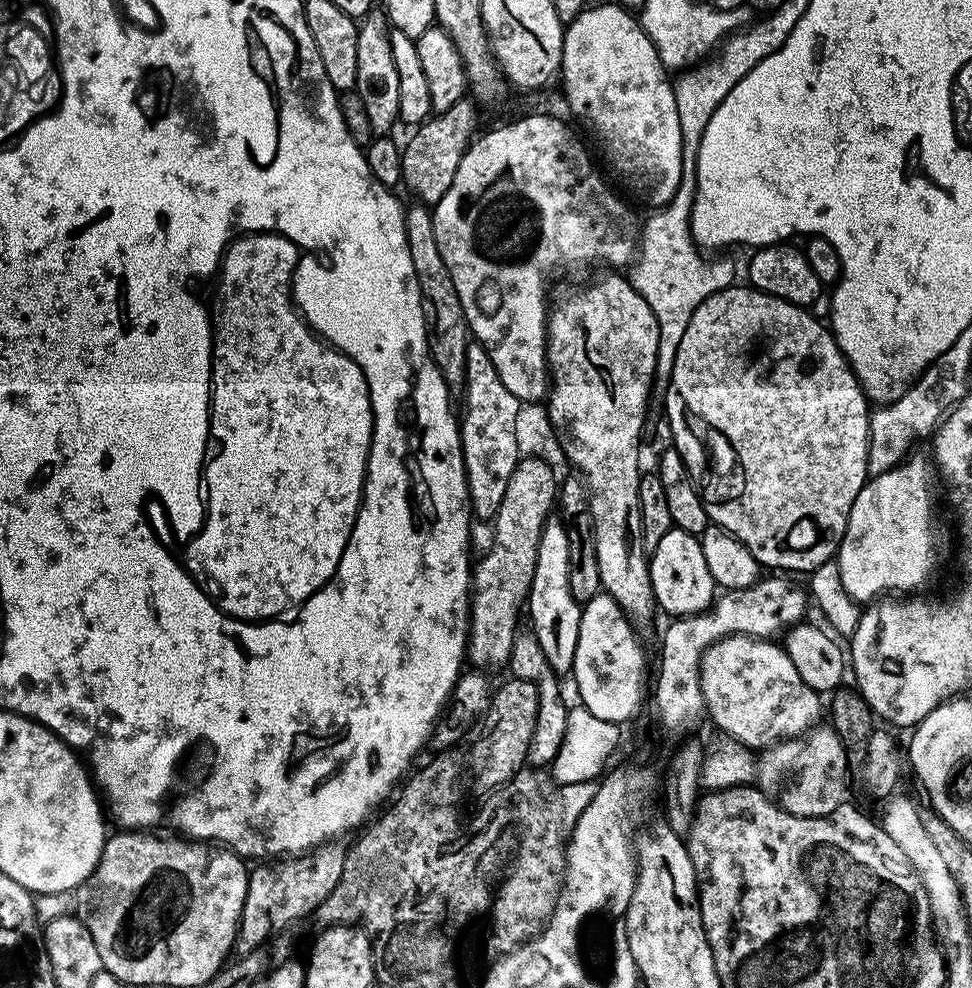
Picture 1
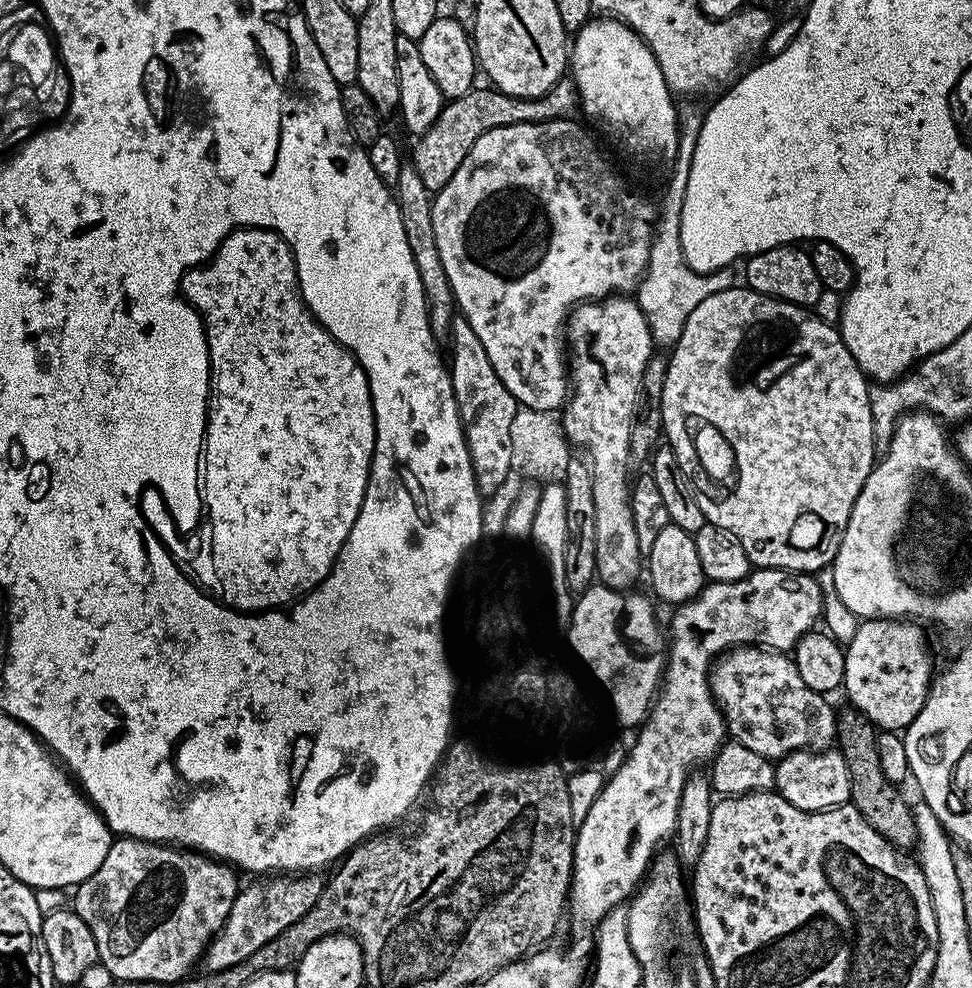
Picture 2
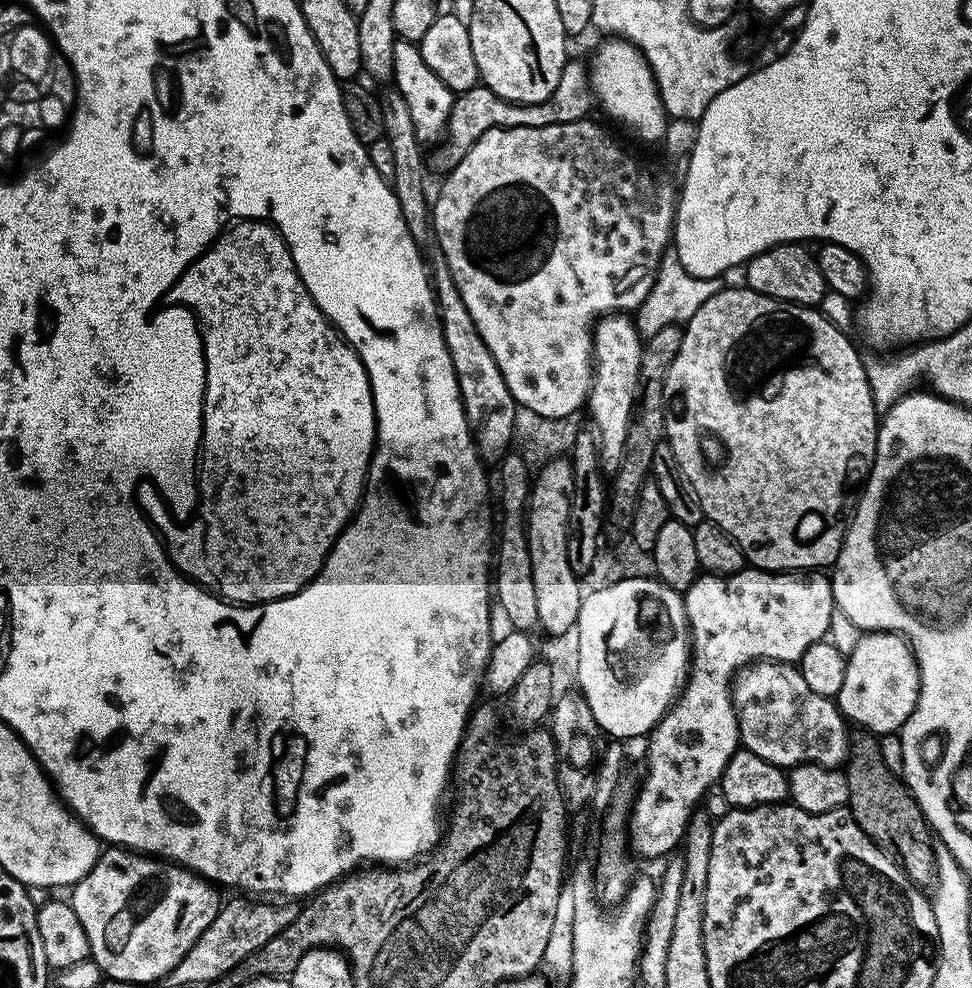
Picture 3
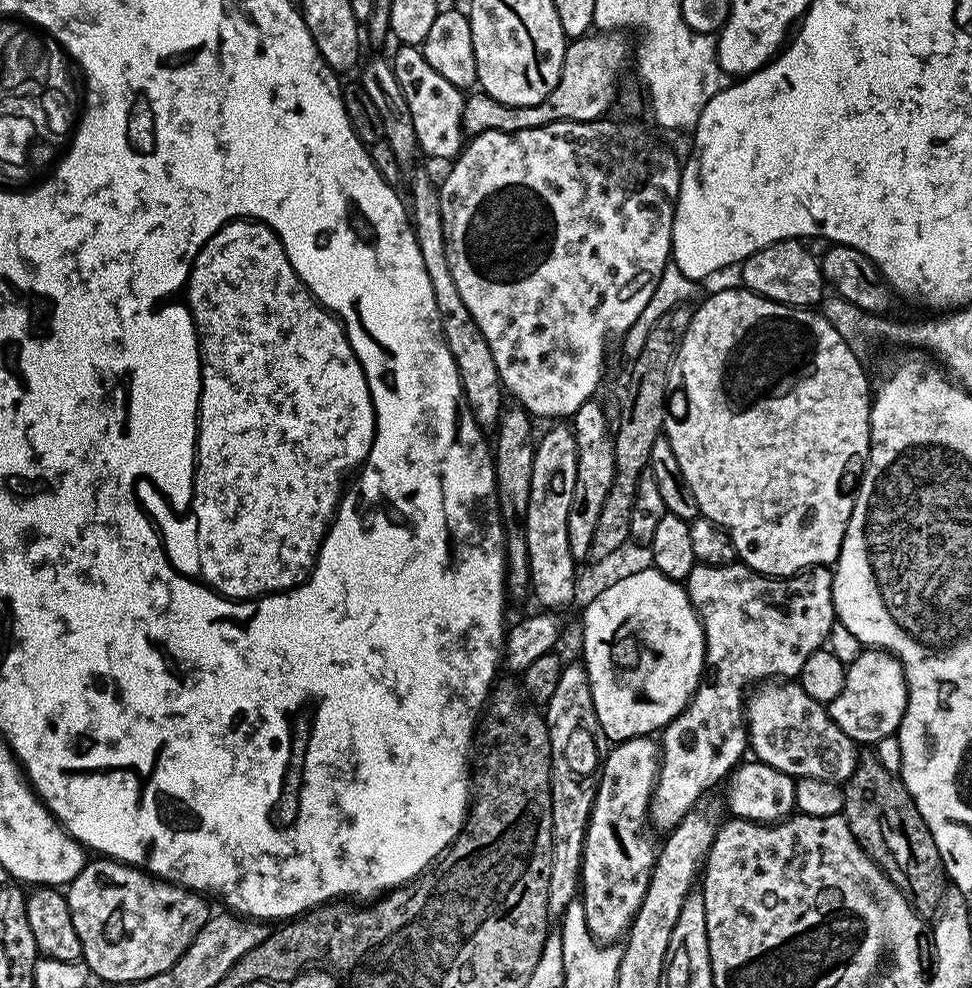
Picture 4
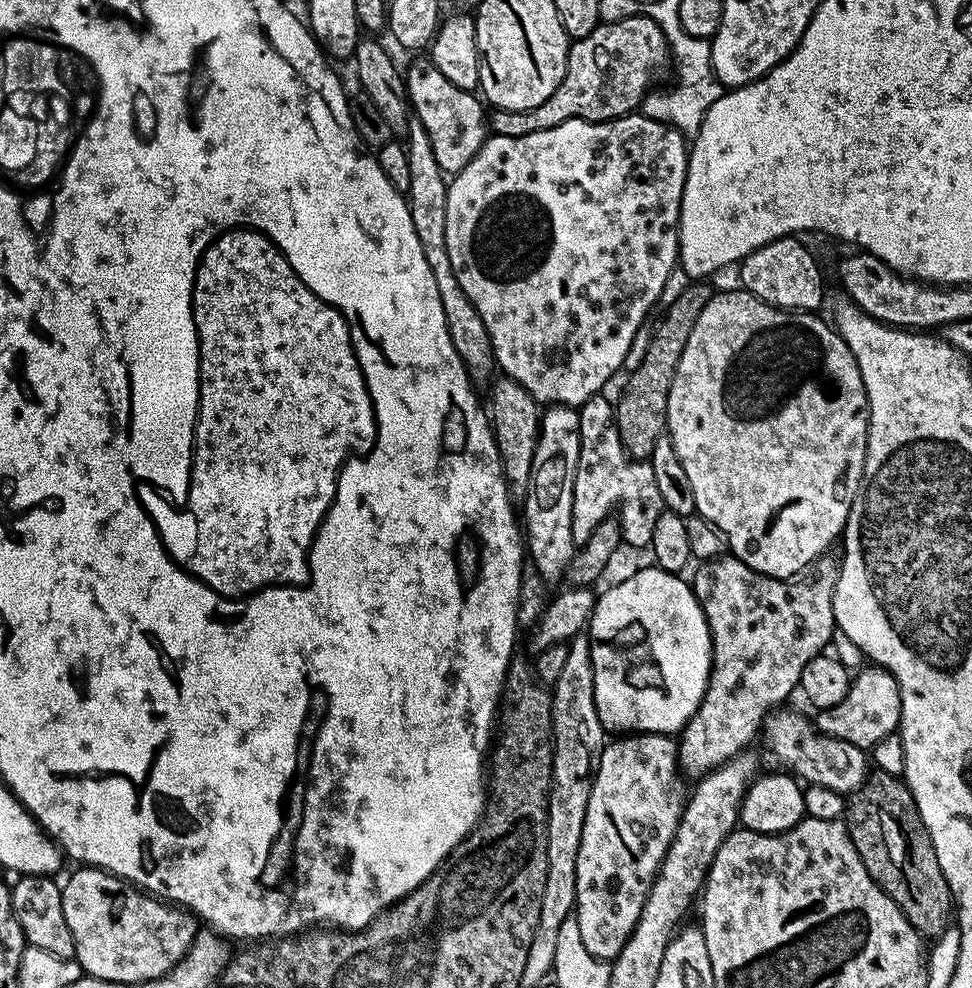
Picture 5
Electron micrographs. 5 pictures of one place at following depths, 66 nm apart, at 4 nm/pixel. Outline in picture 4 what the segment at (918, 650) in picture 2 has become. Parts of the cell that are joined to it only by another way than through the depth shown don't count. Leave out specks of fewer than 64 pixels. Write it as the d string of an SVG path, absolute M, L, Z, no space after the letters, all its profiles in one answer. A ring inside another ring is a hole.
M861 651L854 663L847 665L842 694L827 704L830 718L857 745L875 746L887 736L897 735L908 705L908 683L900 659L890 652Z

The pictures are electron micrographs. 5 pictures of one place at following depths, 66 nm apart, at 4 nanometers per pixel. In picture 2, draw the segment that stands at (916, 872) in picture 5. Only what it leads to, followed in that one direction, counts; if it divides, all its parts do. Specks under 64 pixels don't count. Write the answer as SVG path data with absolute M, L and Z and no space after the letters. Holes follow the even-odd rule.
M844 706L836 712L836 738L835 747L842 754L846 762L846 770L850 774L851 803L866 818L882 838L886 838L897 850L908 850L918 840L918 827L912 812L908 809L906 801L900 797L901 789L892 784L882 774L882 762L878 759L878 738L880 732L875 724L866 718L866 714L859 712L857 708Z

